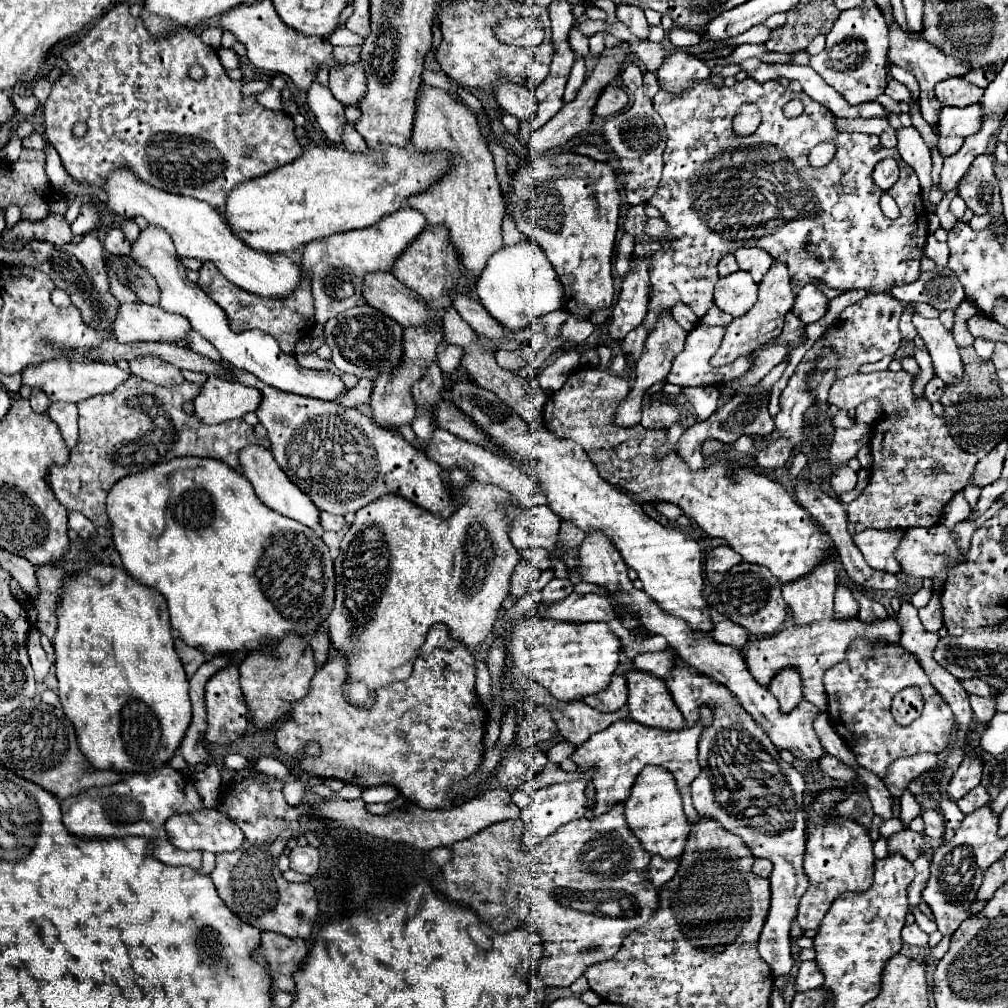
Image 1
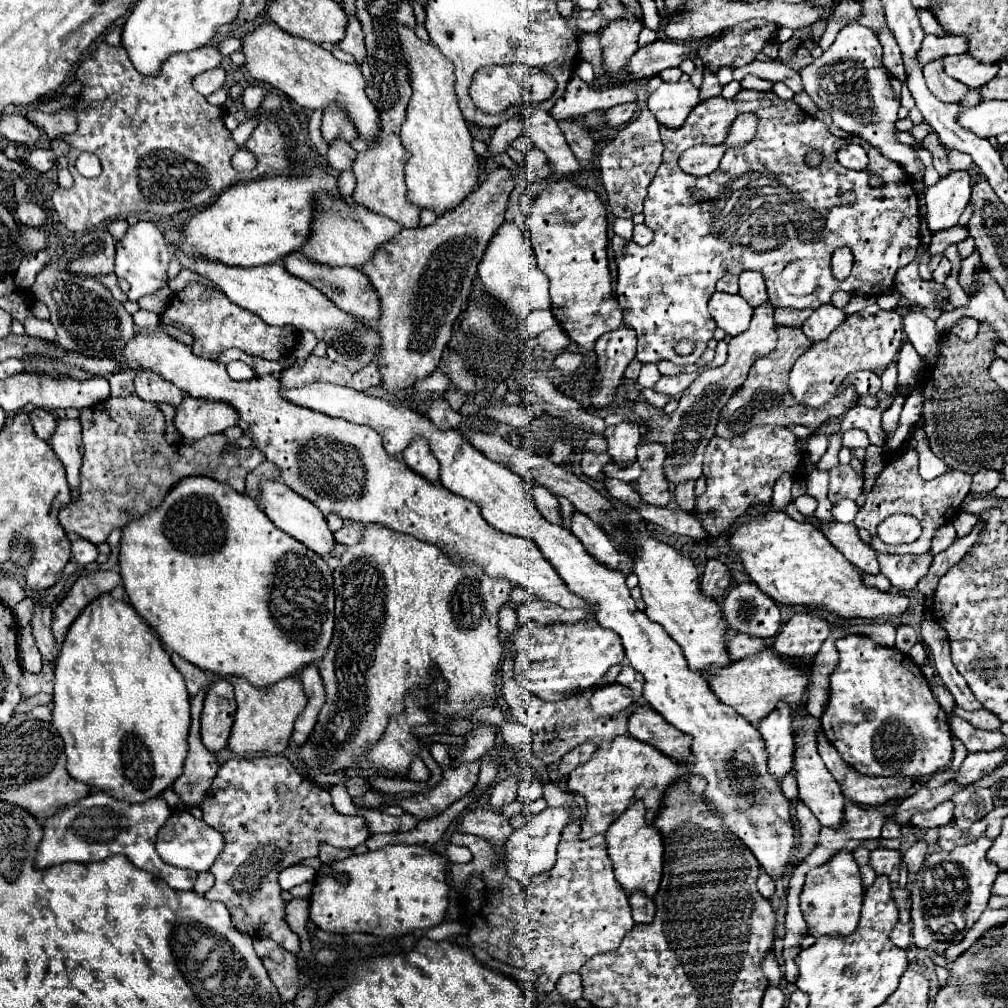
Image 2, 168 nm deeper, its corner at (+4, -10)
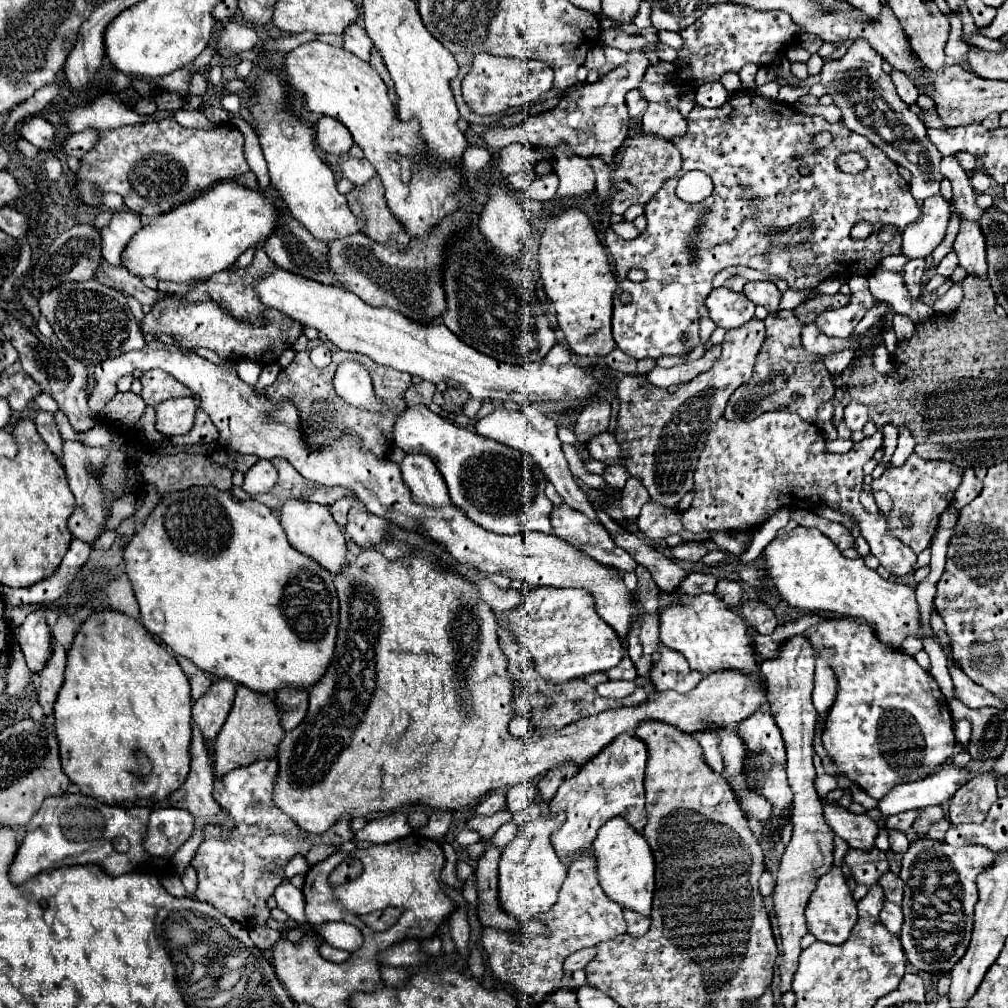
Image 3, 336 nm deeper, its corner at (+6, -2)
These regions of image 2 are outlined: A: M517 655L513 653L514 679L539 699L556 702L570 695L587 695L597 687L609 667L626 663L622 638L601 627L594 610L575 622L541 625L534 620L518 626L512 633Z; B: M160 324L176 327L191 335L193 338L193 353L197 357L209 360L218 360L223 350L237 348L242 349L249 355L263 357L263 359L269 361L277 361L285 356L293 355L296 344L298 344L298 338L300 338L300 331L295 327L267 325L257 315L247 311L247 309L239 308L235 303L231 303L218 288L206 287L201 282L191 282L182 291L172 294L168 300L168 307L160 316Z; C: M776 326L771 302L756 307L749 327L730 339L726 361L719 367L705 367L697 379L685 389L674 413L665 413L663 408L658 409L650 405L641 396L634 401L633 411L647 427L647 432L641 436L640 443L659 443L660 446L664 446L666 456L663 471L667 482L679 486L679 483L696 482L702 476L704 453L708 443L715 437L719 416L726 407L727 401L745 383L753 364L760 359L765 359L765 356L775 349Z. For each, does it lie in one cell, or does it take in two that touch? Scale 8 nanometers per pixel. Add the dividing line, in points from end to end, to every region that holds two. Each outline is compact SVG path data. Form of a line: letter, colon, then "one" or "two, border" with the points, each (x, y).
A: one
B: one
C: one

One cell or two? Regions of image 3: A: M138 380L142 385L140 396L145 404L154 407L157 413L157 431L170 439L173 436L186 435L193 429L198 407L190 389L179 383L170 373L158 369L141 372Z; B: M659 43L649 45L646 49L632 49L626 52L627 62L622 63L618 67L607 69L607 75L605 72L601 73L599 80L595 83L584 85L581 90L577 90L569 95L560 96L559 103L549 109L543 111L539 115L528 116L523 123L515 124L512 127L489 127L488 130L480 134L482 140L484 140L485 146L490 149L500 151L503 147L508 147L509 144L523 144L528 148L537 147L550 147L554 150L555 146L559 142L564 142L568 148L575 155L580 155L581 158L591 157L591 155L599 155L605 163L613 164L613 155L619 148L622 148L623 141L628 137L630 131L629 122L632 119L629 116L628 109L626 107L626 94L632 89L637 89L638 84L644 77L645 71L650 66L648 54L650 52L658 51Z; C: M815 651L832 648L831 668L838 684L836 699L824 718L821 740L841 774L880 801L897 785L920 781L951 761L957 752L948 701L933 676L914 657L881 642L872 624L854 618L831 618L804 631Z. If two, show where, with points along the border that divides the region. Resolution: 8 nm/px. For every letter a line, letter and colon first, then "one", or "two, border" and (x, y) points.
A: two, border (191, 396), (168, 398), (159, 402), (154, 407)
B: one
C: one

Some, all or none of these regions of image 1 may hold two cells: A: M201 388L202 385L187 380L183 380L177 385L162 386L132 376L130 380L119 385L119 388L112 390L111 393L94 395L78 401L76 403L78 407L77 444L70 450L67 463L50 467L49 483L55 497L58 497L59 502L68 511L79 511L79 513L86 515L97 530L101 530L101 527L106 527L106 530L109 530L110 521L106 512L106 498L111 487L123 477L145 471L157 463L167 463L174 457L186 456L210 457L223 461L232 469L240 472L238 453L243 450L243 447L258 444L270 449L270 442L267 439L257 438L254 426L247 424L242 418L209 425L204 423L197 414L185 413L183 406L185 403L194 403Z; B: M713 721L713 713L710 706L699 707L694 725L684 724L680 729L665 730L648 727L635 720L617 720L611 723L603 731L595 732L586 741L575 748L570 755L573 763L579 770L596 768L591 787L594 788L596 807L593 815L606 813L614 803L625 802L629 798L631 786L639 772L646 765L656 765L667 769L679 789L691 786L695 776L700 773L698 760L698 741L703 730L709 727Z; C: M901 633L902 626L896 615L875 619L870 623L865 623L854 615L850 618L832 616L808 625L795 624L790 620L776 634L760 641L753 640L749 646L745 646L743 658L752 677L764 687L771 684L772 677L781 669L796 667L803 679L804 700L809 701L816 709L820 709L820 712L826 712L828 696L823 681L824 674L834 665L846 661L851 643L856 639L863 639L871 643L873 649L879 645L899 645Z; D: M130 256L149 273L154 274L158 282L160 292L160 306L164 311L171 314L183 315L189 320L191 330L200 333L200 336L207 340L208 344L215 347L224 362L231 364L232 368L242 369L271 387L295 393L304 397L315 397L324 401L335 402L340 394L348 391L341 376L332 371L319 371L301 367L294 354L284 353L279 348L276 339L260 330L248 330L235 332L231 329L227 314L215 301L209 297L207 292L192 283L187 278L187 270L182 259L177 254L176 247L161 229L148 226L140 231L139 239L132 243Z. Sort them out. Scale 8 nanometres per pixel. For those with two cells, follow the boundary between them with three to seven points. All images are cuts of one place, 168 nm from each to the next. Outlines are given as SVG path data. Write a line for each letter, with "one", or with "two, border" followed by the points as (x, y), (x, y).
A: one
B: one
C: one
D: one

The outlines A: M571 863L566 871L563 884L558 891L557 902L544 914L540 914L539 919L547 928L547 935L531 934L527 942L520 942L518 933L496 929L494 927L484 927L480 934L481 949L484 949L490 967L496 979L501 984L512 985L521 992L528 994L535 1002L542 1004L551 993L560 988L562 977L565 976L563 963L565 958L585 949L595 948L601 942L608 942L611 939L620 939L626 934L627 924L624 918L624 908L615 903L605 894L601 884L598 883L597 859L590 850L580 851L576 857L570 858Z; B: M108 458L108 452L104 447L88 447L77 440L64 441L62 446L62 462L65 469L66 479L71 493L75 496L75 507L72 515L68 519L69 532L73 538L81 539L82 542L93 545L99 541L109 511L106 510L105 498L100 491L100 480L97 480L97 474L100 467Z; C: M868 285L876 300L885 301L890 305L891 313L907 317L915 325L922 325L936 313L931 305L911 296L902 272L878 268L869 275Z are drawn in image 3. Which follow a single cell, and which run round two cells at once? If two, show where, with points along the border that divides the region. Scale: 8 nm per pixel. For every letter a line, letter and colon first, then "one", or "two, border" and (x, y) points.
A: one
B: one
C: one

